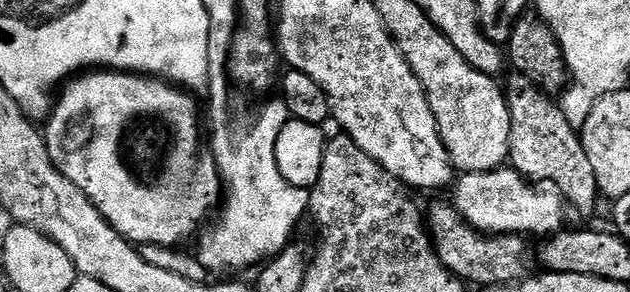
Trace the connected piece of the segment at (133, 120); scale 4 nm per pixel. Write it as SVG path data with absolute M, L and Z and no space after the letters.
M86 71L57 94L45 122L46 146L54 166L84 191L119 235L135 246L178 245L188 240L205 223L210 209L217 210L223 200L218 165L209 152L202 153L202 121L193 100L197 101L187 90L149 75Z

